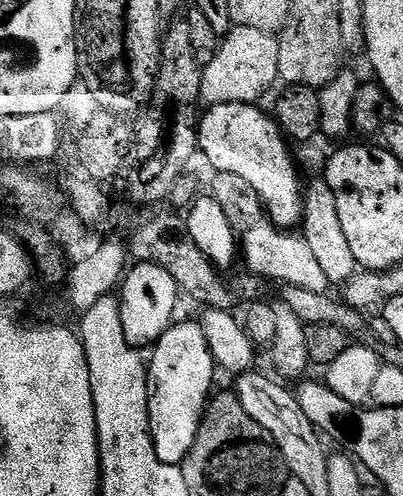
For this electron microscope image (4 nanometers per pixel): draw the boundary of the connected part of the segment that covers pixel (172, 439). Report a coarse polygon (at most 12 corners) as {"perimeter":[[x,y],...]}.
{"perimeter":[[180,320],[149,353],[151,438],[182,466],[217,366],[202,324]]}

